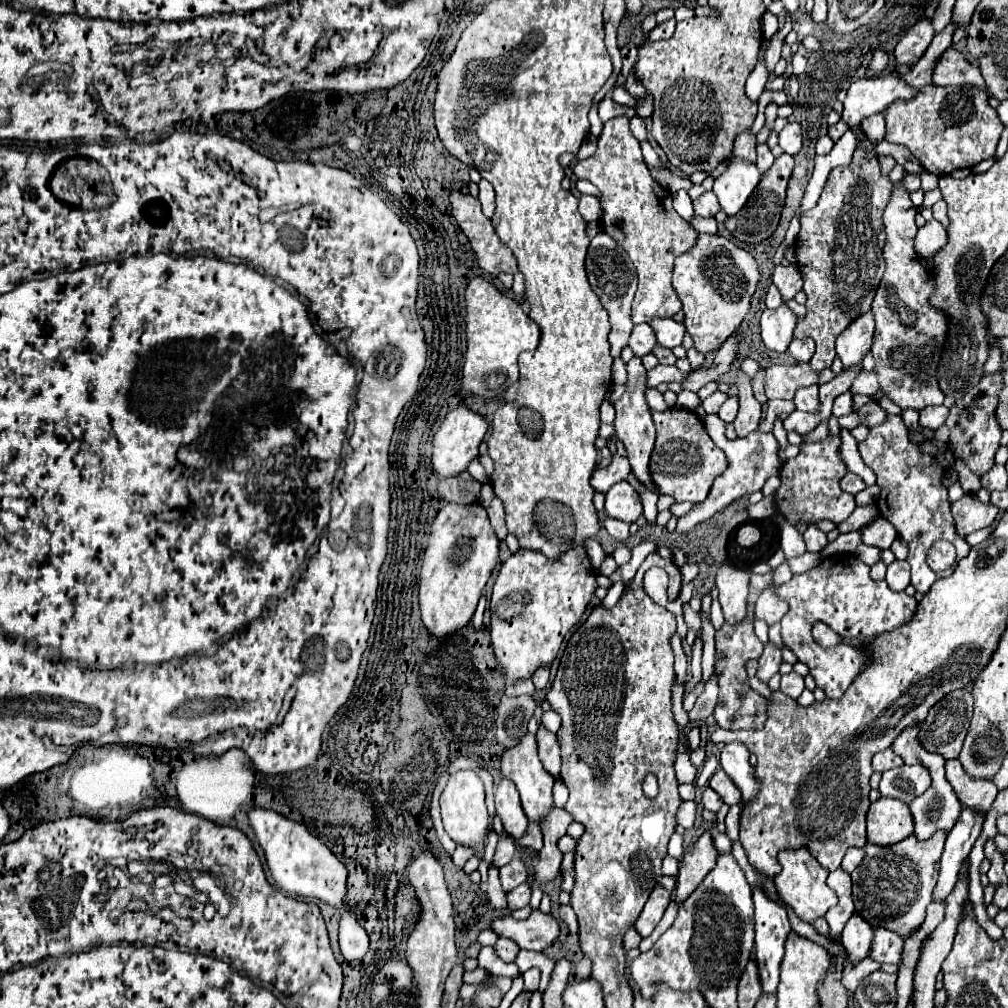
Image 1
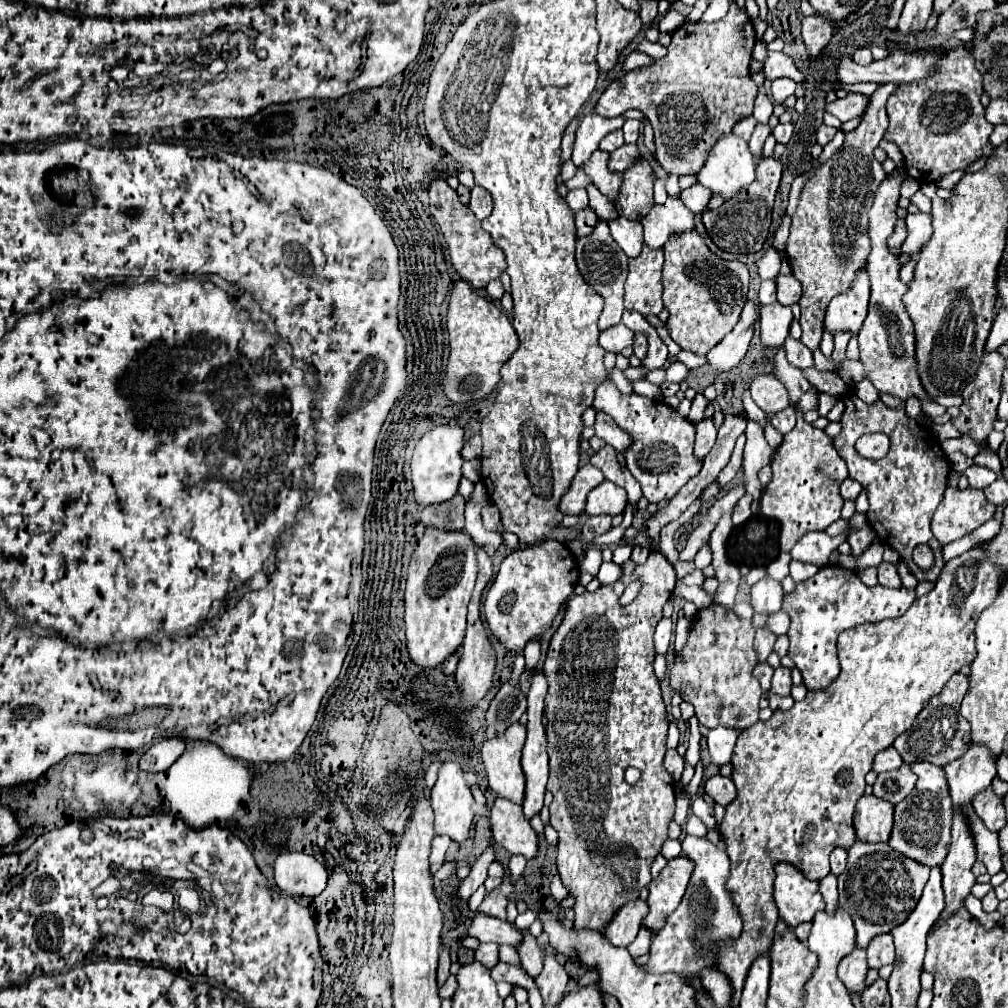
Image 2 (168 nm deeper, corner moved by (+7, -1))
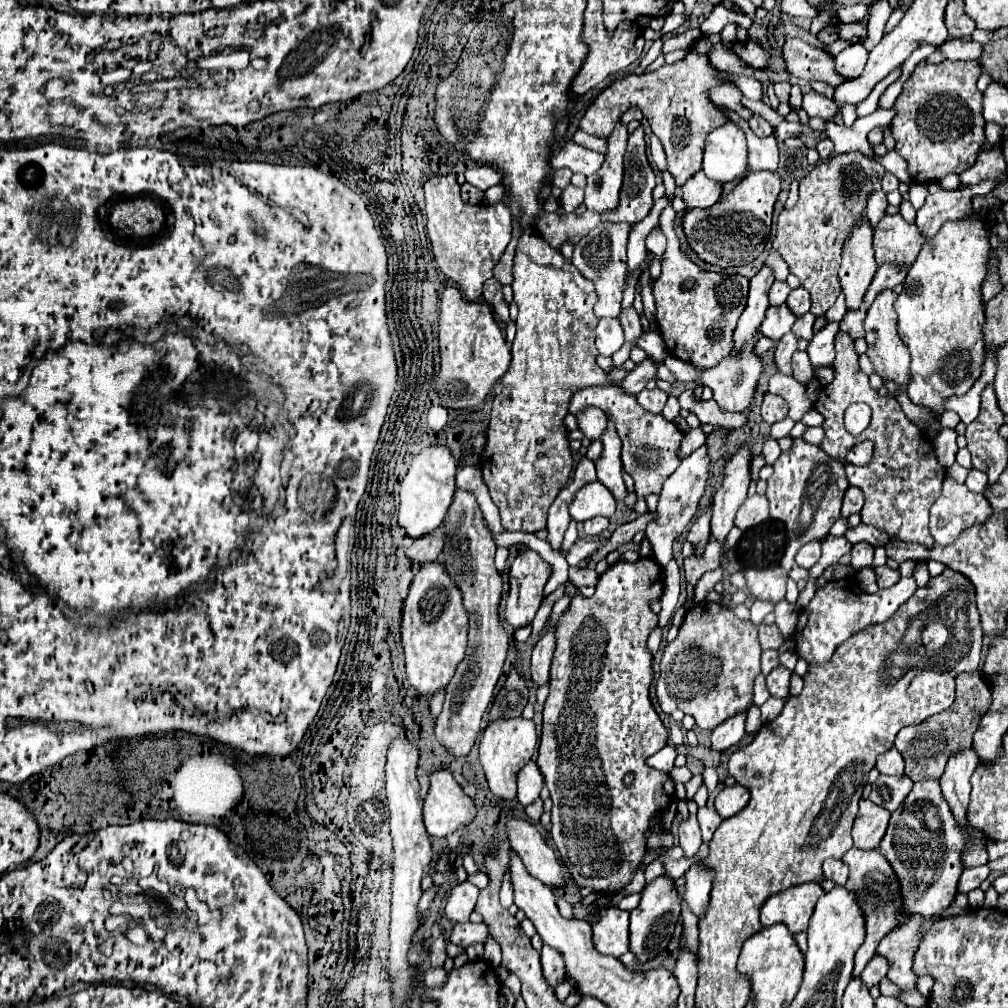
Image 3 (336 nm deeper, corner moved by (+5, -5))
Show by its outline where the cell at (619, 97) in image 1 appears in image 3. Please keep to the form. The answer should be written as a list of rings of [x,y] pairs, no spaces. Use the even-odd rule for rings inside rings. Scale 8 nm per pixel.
[[[650,134],[650,155],[661,172],[667,170],[667,160],[663,146],[654,134]]]

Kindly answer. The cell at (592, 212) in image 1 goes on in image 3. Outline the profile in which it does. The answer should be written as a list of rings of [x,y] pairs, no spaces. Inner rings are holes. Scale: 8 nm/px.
[[[568,186],[568,188],[564,188],[560,200],[562,200],[562,206],[566,212],[574,212],[584,202],[584,192],[580,188]]]

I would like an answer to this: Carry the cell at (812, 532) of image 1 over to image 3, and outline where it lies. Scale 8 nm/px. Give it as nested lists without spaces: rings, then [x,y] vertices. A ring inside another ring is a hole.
[[[808,542],[806,546],[802,546],[796,554],[796,564],[802,566],[802,568],[812,568],[818,560],[820,560],[820,554],[822,554],[822,548],[820,548],[820,542]]]

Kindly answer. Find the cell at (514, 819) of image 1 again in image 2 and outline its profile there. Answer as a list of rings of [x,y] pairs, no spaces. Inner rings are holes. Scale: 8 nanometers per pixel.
[[[496,798],[490,810],[494,840],[510,854],[522,854],[526,860],[538,856],[538,834],[526,820],[522,806],[506,798]]]

